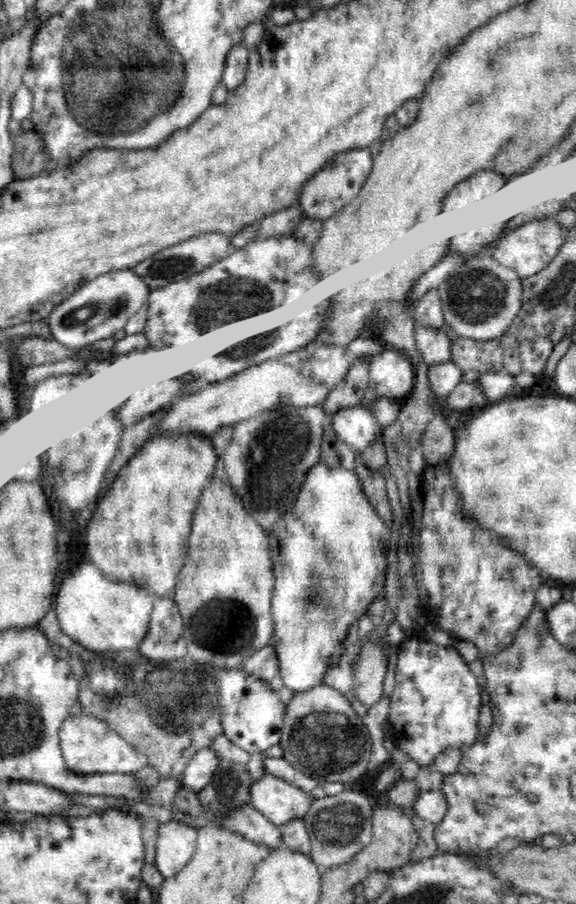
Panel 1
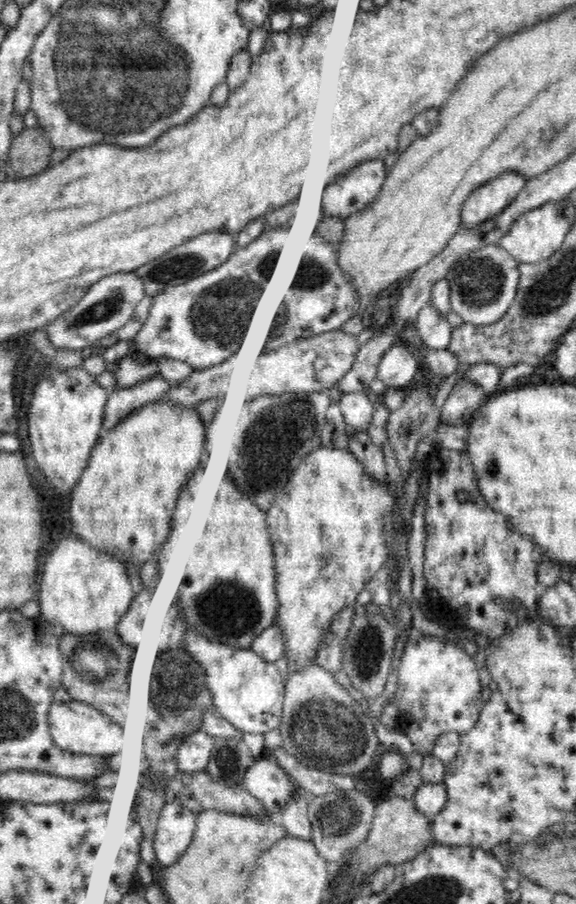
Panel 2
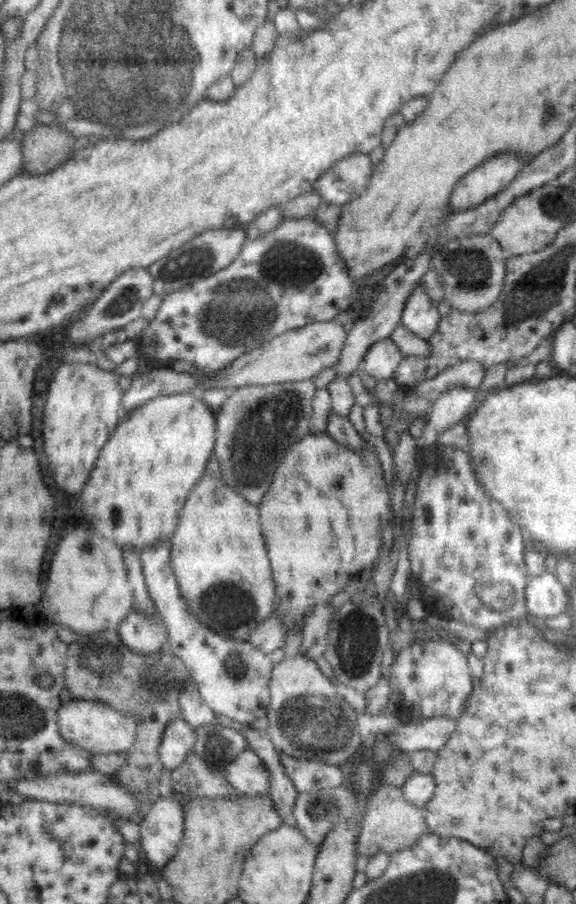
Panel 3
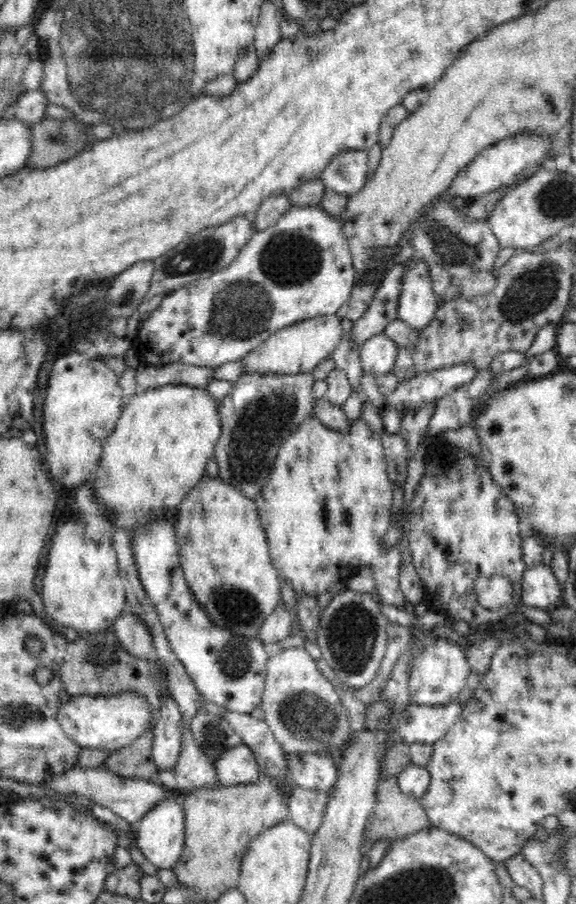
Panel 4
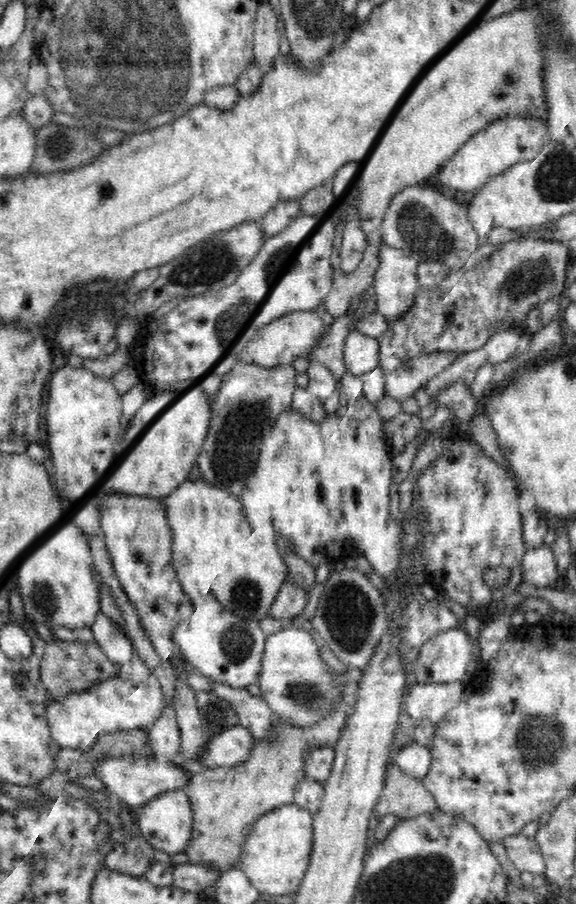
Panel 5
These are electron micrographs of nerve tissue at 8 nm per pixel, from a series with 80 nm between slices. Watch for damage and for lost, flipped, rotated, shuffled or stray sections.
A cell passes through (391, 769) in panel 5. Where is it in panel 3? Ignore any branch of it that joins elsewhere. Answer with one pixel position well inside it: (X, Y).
(390, 823)

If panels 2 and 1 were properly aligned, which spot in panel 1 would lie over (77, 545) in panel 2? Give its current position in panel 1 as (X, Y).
(93, 561)

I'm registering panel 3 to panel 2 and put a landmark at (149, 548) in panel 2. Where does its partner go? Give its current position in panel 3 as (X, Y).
(157, 550)

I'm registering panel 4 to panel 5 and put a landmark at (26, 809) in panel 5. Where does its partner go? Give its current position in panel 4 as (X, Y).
(37, 802)

